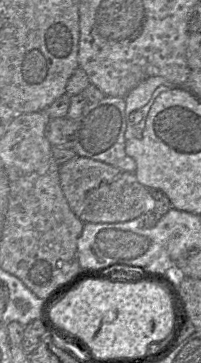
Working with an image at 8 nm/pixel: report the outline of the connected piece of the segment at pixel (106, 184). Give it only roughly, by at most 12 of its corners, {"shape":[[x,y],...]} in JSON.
{"shape":[[76,155],[60,166],[84,223],[126,222],[153,209],[135,173]]}

